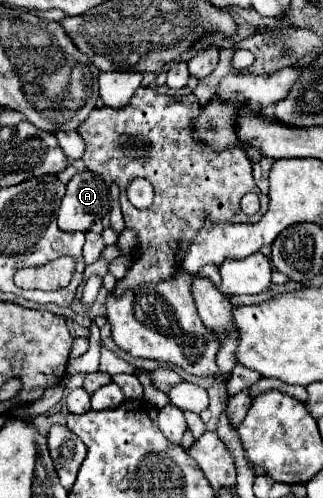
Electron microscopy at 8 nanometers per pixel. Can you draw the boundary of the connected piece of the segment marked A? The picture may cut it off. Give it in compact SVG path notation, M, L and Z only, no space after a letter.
M80 172L66 186L58 228L64 232L88 232L94 220L106 216L108 210L108 184L94 172Z

